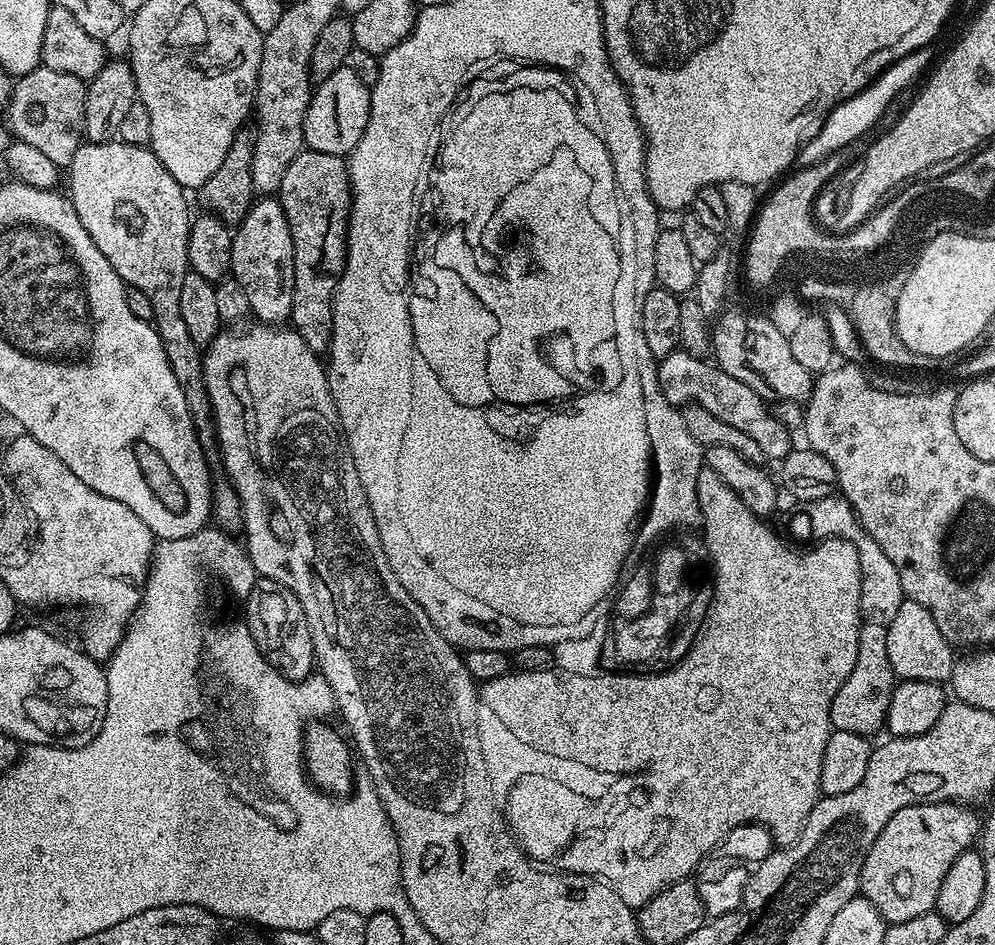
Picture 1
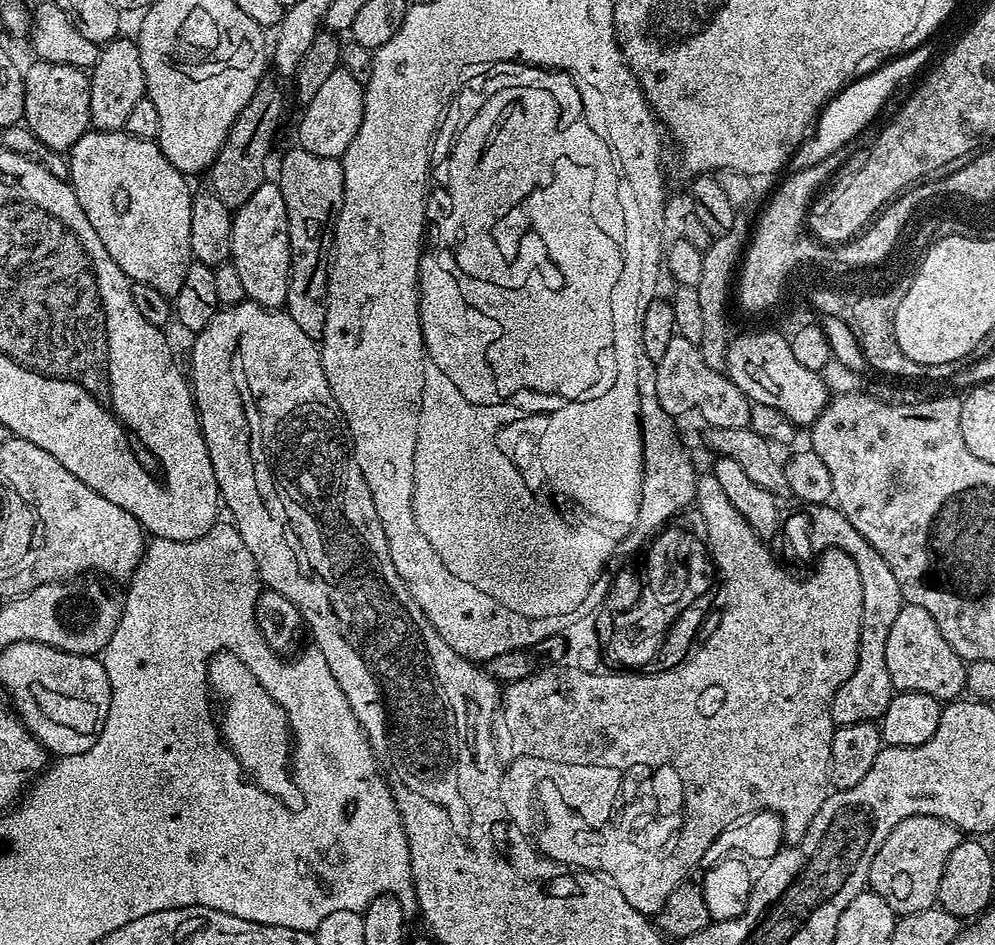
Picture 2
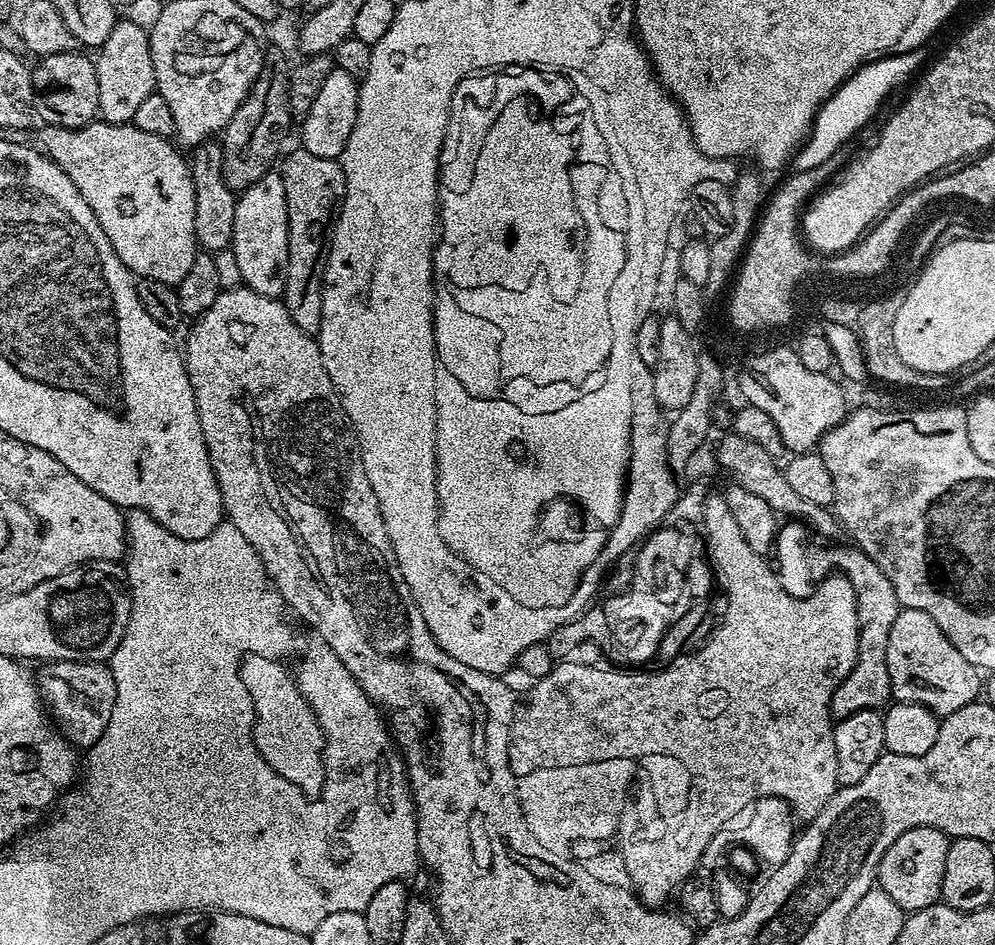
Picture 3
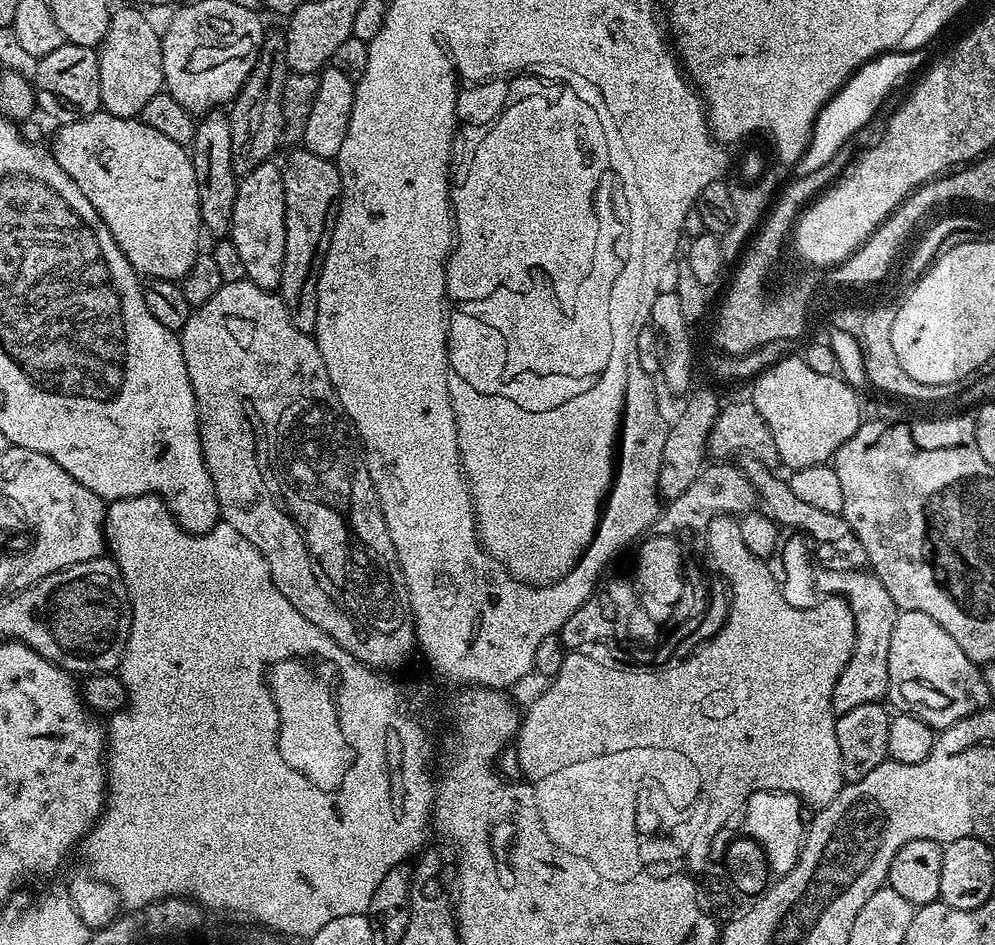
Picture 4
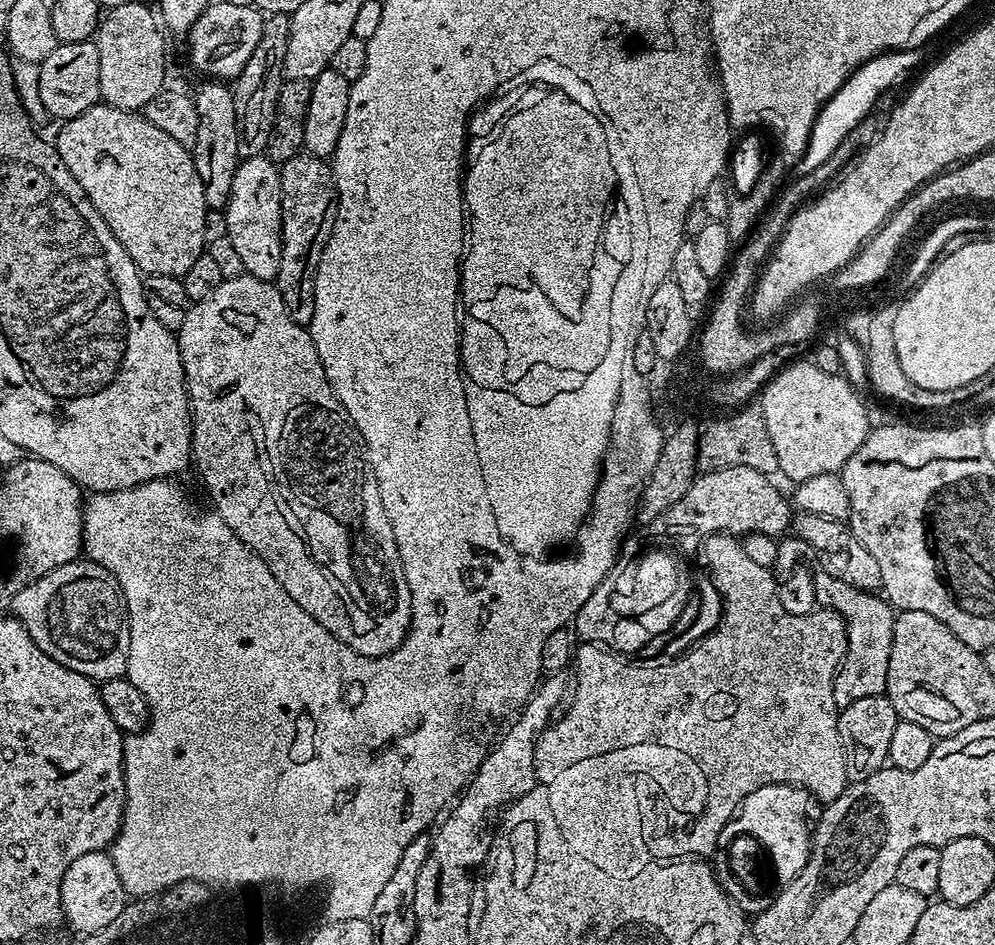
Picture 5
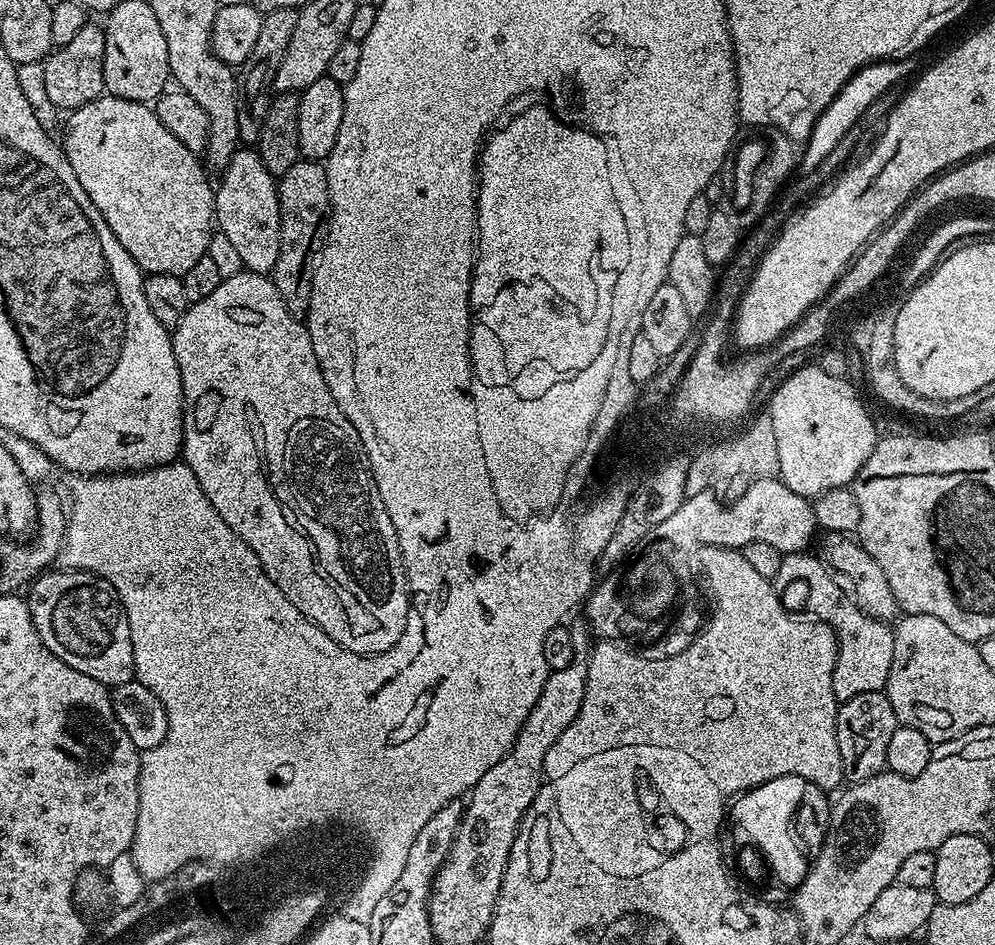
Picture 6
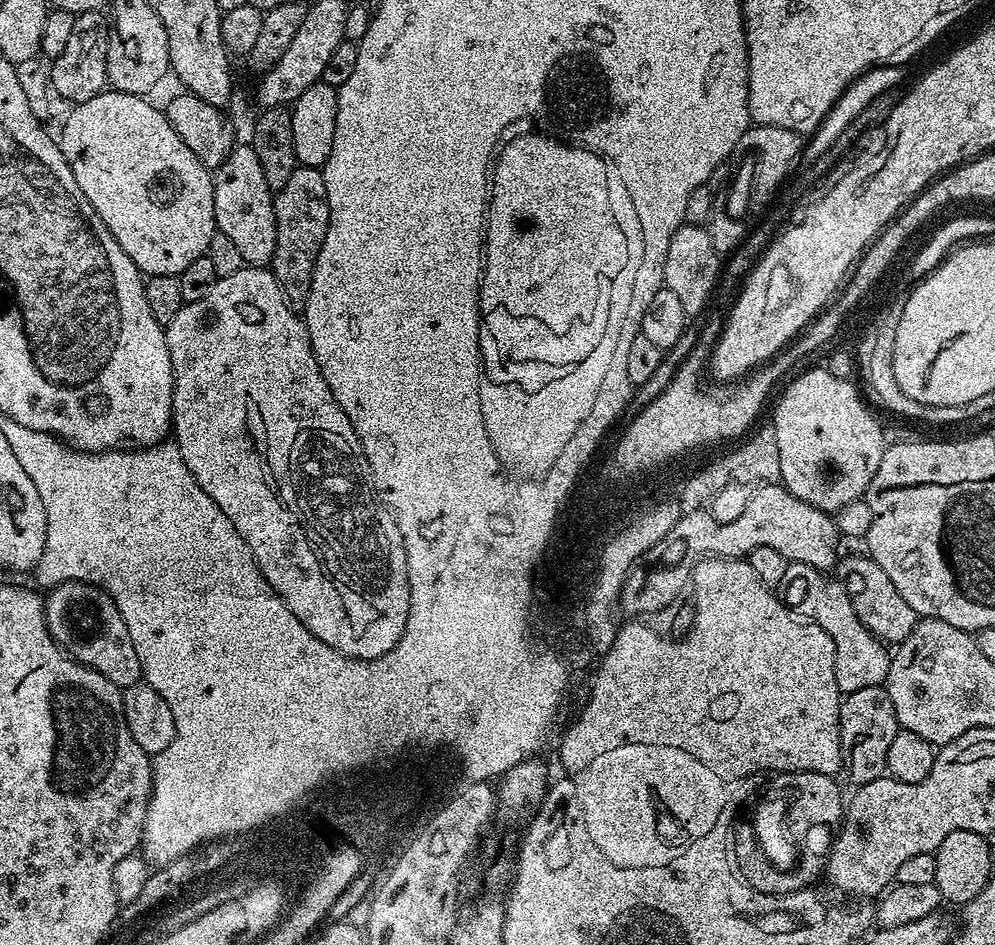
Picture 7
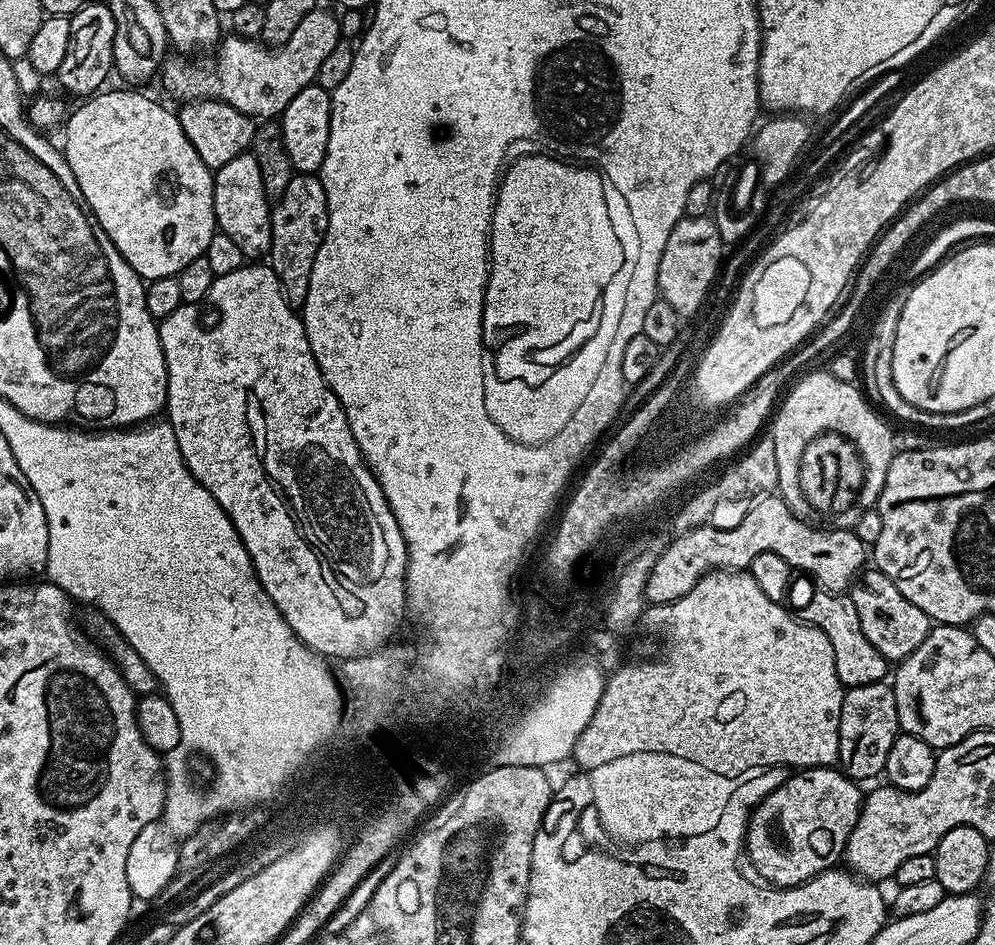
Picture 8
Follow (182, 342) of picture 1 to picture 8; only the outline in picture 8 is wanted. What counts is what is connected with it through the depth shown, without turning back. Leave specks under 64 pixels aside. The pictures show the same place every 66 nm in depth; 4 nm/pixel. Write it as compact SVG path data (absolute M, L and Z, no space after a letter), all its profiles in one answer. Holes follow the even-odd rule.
M124 88L118 89L117 92L108 91L101 90L87 97L83 102L77 103L80 105L73 112L71 109L62 128L64 131L64 144L62 143L64 157L78 182L78 190L82 190L84 203L87 204L89 212L100 223L102 230L110 238L110 242L114 242L118 254L122 254L122 258L126 258L128 265L139 274L141 280L147 282L167 276L177 277L182 269L190 266L190 262L194 262L194 258L204 255L205 250L210 246L210 238L218 231L214 214L213 169L208 168L206 162L202 162L202 158L198 158L198 150L194 150L194 146L190 146L190 138L186 138L186 134L182 134L180 118L175 111L171 112L170 109L163 108L158 101L151 100L150 97L143 96L140 92L127 92Z

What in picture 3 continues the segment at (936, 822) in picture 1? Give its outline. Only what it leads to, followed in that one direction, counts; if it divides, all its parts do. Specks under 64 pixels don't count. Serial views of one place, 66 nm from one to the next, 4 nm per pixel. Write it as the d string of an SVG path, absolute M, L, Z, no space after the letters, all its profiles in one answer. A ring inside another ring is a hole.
M918 826L914 830L906 830L902 838L898 838L882 854L882 862L876 871L876 884L905 913L917 912L926 906L937 903L940 900L942 890L942 874L946 870L946 854L950 837L942 830L930 826Z

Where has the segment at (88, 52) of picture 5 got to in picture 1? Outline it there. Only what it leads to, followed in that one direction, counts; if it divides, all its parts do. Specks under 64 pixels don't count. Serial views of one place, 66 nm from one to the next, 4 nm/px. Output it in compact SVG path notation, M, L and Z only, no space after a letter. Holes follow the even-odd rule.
M38 67L19 77L12 85L6 107L8 128L19 143L42 150L42 154L46 154L46 158L50 158L57 168L67 169L85 139L87 93L85 81L74 78L74 74L61 74L58 70Z

